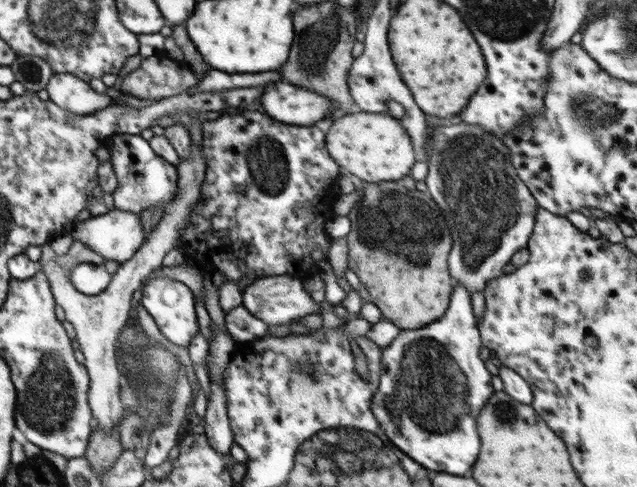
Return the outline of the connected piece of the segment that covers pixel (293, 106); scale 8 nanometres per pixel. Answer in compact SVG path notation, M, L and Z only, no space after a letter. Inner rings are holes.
M282 81L274 85L264 85L260 95L260 105L264 107L264 113L268 113L276 121L297 126L311 126L326 113L330 119L334 114L334 103L328 101L330 99L324 95L298 89Z

